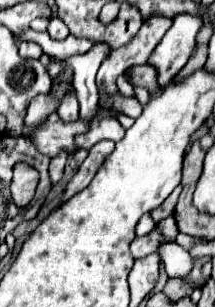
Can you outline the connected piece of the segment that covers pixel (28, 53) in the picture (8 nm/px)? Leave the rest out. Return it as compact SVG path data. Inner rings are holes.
M20 43L18 52L22 59L40 59L42 55L42 49L37 43Z

